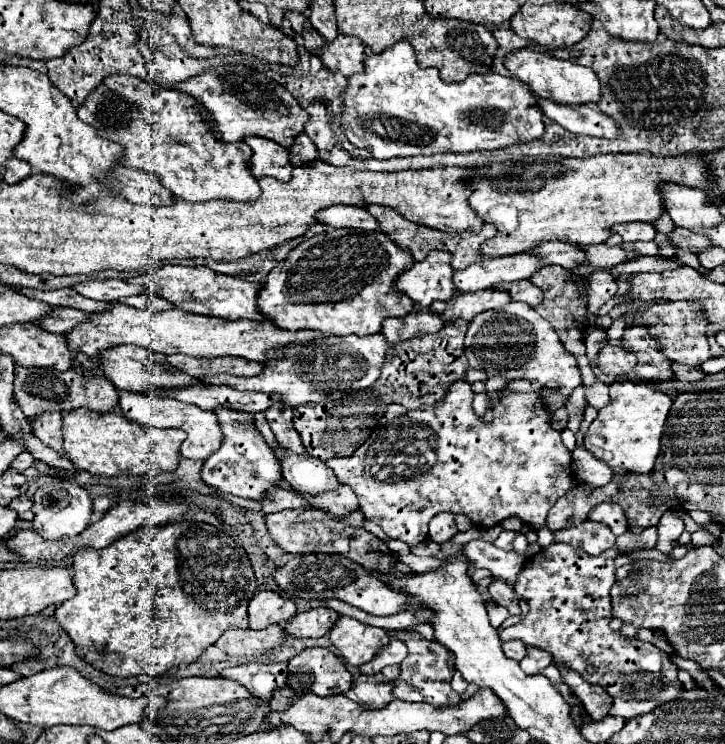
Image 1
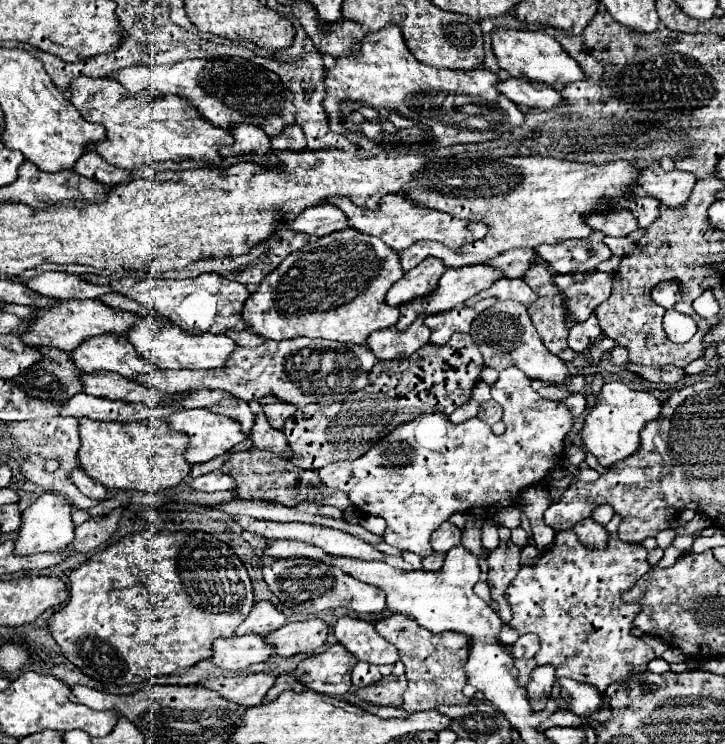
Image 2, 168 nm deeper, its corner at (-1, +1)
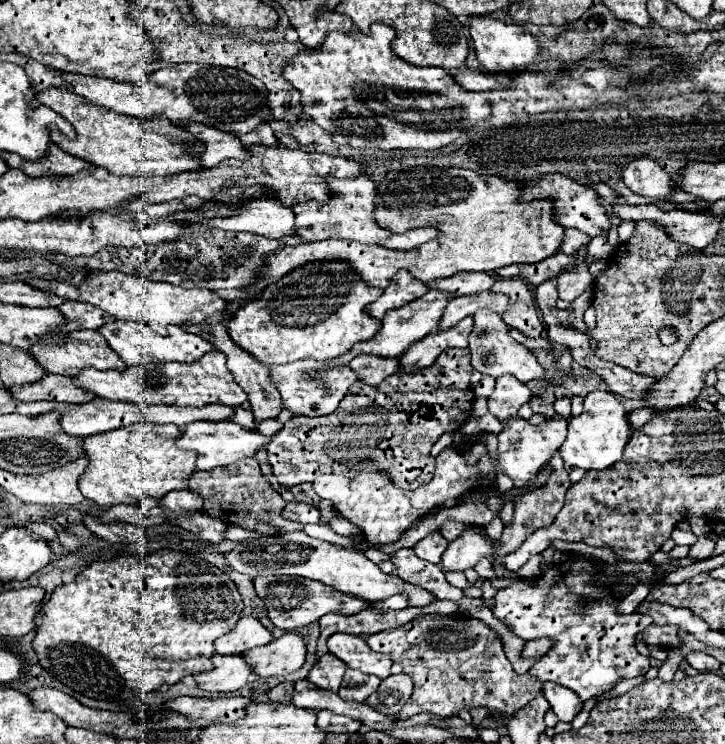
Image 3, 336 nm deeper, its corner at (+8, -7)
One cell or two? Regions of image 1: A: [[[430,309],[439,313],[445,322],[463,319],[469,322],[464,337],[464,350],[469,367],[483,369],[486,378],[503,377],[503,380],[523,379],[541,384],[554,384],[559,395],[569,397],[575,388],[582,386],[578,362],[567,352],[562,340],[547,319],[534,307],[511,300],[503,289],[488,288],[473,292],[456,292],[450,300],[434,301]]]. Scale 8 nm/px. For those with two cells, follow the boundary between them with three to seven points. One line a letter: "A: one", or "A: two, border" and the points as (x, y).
A: two, border (511, 301), (498, 309), (483, 310), (469, 322)

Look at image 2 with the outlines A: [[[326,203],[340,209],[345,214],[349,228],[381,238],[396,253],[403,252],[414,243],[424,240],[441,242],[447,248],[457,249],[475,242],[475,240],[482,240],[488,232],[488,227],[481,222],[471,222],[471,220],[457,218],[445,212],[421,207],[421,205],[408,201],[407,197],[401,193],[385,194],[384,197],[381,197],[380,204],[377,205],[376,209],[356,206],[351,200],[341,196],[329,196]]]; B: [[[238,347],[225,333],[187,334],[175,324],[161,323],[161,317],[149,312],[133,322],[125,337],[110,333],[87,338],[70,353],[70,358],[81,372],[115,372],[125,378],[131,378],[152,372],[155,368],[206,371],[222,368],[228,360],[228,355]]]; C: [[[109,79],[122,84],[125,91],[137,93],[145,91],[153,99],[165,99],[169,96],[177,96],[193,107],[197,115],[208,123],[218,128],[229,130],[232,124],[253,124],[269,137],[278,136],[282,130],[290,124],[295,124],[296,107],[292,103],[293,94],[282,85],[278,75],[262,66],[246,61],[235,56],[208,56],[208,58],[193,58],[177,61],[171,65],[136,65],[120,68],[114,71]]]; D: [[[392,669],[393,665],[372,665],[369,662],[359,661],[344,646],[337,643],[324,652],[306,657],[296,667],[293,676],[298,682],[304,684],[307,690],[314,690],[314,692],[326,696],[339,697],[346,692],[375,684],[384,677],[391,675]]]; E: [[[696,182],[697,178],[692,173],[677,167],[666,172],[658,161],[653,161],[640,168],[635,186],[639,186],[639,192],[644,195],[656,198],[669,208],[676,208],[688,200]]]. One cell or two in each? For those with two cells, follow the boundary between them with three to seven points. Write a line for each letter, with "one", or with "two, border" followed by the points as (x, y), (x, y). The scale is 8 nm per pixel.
A: one
B: two, border (125, 336), (125, 339), (155, 367)
C: one
D: two, border (358, 660), (353, 666), (350, 675), (351, 686), (354, 689)
E: one

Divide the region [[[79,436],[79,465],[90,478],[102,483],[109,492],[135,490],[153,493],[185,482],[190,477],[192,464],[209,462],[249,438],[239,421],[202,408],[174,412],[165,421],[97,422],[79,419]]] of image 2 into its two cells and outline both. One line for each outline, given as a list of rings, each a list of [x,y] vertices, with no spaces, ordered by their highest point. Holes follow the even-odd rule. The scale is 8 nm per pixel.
[[[202,408],[174,412],[170,414],[169,418],[165,419],[165,422],[169,424],[171,431],[184,432],[185,435],[188,435],[189,443],[184,456],[191,465],[209,462],[213,458],[222,456],[222,454],[230,452],[234,446],[249,438],[249,435],[243,432],[239,421]]]
[[[79,419],[79,436],[79,465],[109,492],[135,490],[156,493],[175,487],[190,477],[192,466],[184,456],[189,437],[184,432],[171,431],[169,424],[163,420],[97,422]]]

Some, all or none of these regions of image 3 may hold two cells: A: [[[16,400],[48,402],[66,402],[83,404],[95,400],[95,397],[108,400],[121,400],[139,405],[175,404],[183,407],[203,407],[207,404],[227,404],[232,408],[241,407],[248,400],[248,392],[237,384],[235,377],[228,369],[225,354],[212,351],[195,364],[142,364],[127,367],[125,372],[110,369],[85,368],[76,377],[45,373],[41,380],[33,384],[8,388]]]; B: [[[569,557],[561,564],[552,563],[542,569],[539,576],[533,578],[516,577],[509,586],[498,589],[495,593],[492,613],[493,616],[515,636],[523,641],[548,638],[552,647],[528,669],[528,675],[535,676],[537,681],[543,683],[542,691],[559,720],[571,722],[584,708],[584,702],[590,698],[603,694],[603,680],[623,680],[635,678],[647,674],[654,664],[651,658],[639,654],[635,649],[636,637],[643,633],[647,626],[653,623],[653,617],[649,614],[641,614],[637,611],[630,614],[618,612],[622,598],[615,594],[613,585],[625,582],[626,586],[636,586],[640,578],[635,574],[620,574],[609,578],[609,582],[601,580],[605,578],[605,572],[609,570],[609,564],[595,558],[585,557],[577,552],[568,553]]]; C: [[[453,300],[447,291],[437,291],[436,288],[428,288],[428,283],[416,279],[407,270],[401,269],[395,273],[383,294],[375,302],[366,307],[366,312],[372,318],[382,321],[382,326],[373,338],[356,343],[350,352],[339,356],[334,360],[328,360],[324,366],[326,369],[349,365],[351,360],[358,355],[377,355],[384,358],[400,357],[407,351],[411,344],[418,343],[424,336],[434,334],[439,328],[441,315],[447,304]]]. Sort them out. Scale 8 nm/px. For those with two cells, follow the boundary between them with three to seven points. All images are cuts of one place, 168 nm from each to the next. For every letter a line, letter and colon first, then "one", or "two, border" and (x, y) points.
A: two, border (73, 378), (77, 386), (91, 391), (96, 396)
B: two, border (543, 683), (554, 682), (568, 687), (583, 702)
C: two, border (430, 289), (404, 306), (391, 308), (383, 316), (382, 321)

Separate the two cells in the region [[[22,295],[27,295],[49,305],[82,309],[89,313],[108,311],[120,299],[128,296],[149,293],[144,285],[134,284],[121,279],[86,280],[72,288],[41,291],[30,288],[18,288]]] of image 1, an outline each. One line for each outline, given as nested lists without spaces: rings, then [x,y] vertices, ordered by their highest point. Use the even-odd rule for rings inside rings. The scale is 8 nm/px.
[[[121,279],[86,280],[72,286],[76,293],[99,302],[118,302],[128,296],[149,293],[149,288],[144,285],[134,284]]]
[[[18,288],[18,291],[20,291],[22,295],[27,295],[27,297],[44,301],[49,305],[82,309],[82,311],[87,311],[91,314],[95,312],[108,311],[109,308],[116,305],[116,302],[113,301],[99,302],[88,299],[88,297],[83,297],[83,295],[76,293],[73,288],[49,291]]]

